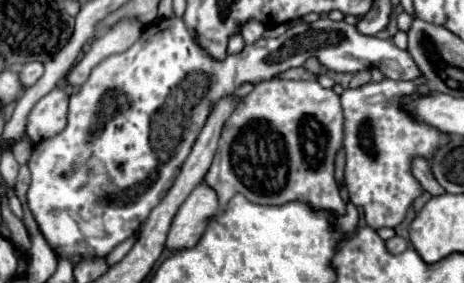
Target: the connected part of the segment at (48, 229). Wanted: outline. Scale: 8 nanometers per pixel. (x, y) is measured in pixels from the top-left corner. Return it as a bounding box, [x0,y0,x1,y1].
[26,17,421,263]

